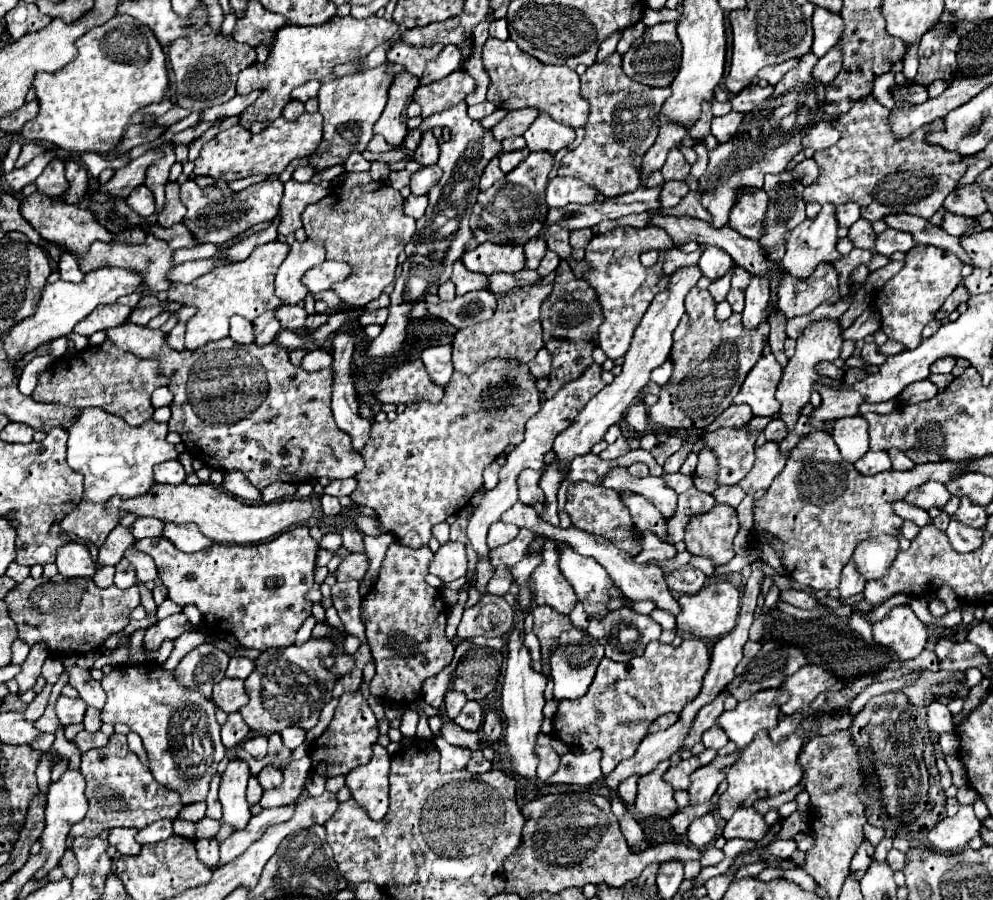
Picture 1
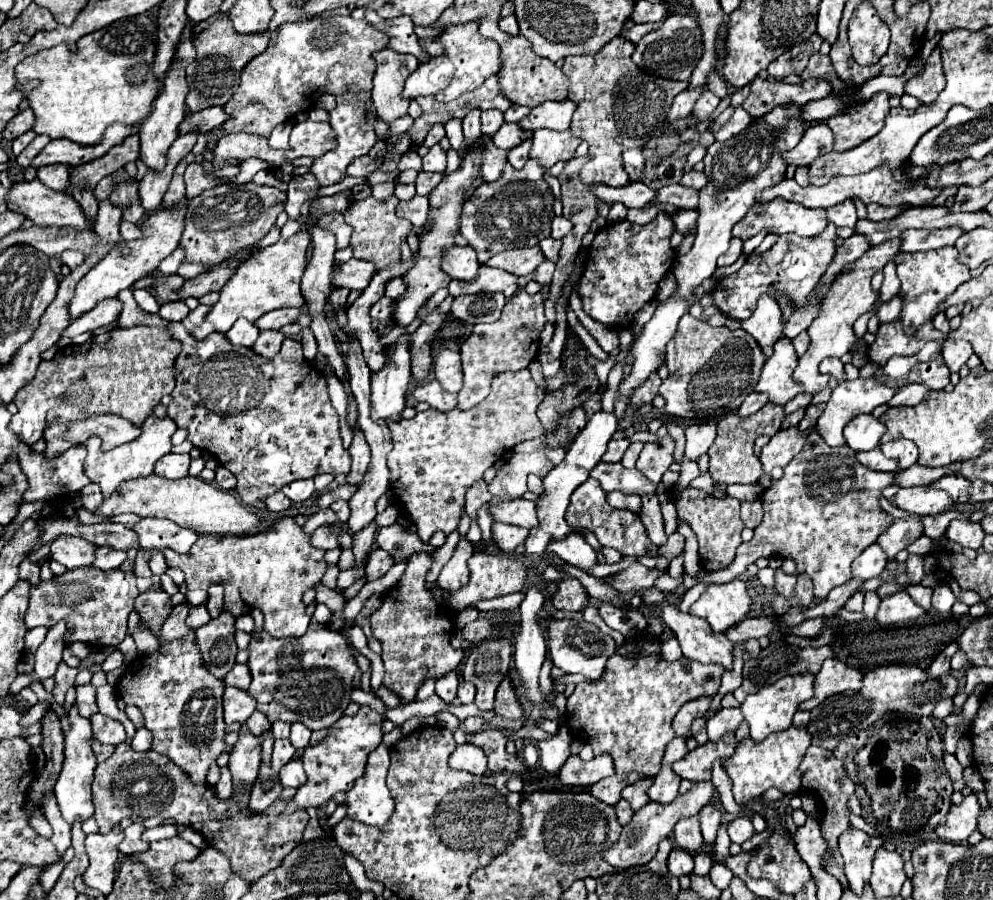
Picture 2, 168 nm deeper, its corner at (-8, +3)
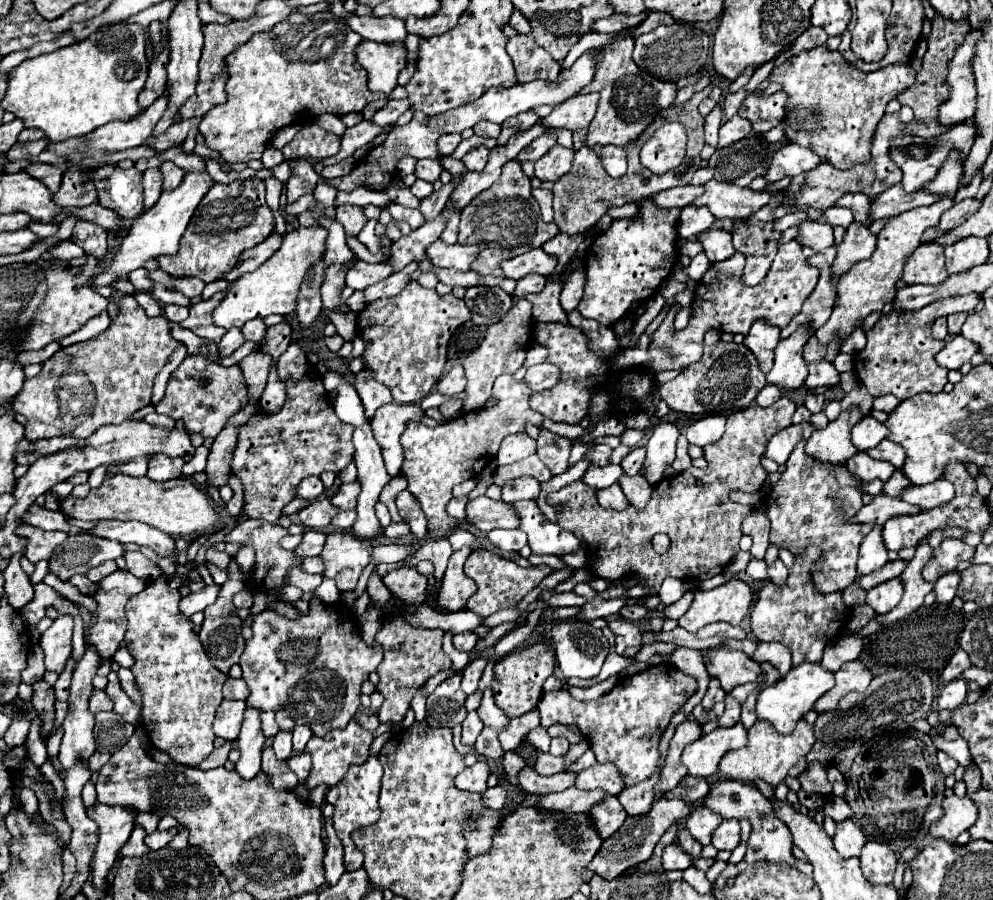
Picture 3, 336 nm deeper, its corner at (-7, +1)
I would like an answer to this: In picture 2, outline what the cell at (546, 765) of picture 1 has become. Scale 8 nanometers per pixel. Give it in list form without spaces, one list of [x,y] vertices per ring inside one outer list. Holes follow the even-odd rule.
[[[562,725],[560,731],[554,737],[538,743],[540,767],[546,773],[560,771],[560,767],[564,765],[564,761],[570,757],[570,741],[572,741],[572,735],[570,735],[568,727]]]

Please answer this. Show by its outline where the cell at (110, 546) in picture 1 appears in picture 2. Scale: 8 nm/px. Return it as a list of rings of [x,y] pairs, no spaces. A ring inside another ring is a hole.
[[[98,547],[96,549],[96,561],[92,565],[96,569],[110,571],[110,569],[118,569],[120,563],[124,563],[124,559],[126,559],[124,551],[116,551],[112,547]]]

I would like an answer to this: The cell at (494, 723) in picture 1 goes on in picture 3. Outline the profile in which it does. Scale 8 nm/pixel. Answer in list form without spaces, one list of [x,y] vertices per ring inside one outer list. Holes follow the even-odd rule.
[[[539,643],[527,649],[519,649],[509,653],[507,657],[495,663],[495,679],[493,679],[493,695],[497,707],[505,711],[509,719],[521,717],[537,707],[543,695],[543,683],[555,669],[555,651],[551,651],[549,643]]]

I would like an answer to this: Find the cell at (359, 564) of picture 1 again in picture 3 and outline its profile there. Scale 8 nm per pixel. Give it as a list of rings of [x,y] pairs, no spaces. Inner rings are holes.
[[[403,565],[399,569],[393,569],[383,577],[383,583],[393,593],[393,597],[403,601],[405,605],[421,605],[421,603],[425,603],[427,577],[419,575],[415,567]]]

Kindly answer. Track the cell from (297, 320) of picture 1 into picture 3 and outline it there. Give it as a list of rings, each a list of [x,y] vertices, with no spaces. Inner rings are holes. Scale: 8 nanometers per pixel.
[[[253,319],[251,323],[245,323],[241,327],[241,331],[247,341],[261,341],[263,335],[267,333],[267,325],[263,323],[263,319]]]

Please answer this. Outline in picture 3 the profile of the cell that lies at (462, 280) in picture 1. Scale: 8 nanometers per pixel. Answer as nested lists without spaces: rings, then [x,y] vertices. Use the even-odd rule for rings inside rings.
[[[441,239],[427,247],[427,255],[435,267],[451,267],[457,271],[469,271],[471,263],[477,259],[477,253],[479,249],[475,245],[449,245]]]

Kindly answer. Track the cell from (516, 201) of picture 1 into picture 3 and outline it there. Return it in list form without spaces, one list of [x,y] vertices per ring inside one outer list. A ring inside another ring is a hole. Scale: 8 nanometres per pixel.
[[[507,161],[503,165],[501,177],[489,187],[491,191],[487,193],[487,203],[483,205],[483,195],[467,207],[467,211],[461,211],[461,225],[459,225],[459,243],[463,245],[477,245],[481,251],[471,265],[473,271],[479,271],[481,275],[493,275],[493,277],[503,277],[503,271],[499,267],[501,261],[517,257],[521,253],[527,253],[533,247],[541,247],[547,239],[555,237],[559,229],[555,223],[543,225],[539,221],[539,203],[531,195],[533,187],[529,177],[523,173],[521,165],[517,161]],[[487,229],[499,229],[499,231],[487,231]]]

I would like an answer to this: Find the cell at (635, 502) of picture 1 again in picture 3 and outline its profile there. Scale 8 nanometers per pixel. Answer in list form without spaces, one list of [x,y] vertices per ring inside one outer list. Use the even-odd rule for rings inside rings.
[[[607,487],[603,491],[597,491],[597,501],[605,507],[605,509],[613,509],[613,511],[623,511],[625,507],[629,507],[627,497],[623,495],[621,487]]]

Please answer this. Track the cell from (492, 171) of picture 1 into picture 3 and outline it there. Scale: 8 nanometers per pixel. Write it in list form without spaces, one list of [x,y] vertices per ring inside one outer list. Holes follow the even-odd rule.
[[[479,145],[475,149],[471,149],[465,157],[463,157],[463,163],[469,171],[483,171],[483,167],[487,165],[487,159],[489,159],[489,149]]]

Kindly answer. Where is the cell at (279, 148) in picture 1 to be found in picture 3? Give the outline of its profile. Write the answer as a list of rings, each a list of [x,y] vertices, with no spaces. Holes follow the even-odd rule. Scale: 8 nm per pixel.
[[[313,125],[303,127],[291,143],[283,147],[285,159],[297,159],[297,157],[313,157],[313,159],[325,159],[339,153],[341,137],[335,133],[327,133],[325,129]]]

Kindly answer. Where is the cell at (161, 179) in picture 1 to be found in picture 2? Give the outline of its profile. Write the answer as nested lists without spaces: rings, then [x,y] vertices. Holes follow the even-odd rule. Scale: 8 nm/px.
[[[186,23],[186,27],[184,27],[184,37],[180,39],[180,43],[178,43],[178,47],[176,47],[174,61],[172,61],[172,65],[170,65],[170,69],[168,69],[168,73],[166,73],[166,77],[164,77],[164,81],[162,81],[162,89],[160,89],[156,101],[154,101],[154,109],[152,109],[152,113],[142,121],[142,129],[140,129],[140,135],[138,135],[138,137],[140,137],[140,159],[142,159],[150,169],[156,169],[156,171],[164,169],[164,165],[166,165],[166,151],[168,151],[168,147],[174,143],[174,139],[178,137],[178,125],[182,123],[182,119],[184,119],[184,115],[186,115],[186,105],[184,105],[184,99],[186,99],[186,95],[188,95],[186,65],[192,63],[194,59],[196,59],[196,49],[194,49],[194,45],[192,45],[192,29],[190,29],[188,23]]]

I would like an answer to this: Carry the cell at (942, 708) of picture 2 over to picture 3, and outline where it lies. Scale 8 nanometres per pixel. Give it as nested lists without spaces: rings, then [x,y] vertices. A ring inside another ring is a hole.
[[[955,679],[955,681],[947,683],[943,693],[939,695],[939,701],[937,701],[939,711],[943,711],[943,709],[949,709],[949,711],[957,709],[965,701],[965,697],[967,697],[965,689],[967,689],[967,683],[961,681],[961,679]]]

